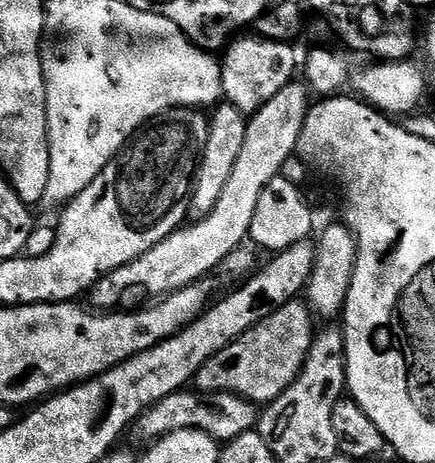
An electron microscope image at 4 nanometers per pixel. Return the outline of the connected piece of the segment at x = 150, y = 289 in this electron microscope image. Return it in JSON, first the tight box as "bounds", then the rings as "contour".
{"bounds":[91,83,310,311],"contour":[[[293,83],[282,87],[270,103],[251,114],[242,152],[234,163],[234,171],[230,171],[230,180],[226,182],[226,187],[222,187],[222,196],[218,203],[214,203],[214,211],[210,211],[210,215],[201,221],[185,224],[138,259],[105,275],[91,290],[91,304],[100,311],[115,310],[123,306],[120,304],[124,301],[124,293],[136,288],[149,293],[152,299],[163,299],[182,287],[193,285],[195,281],[205,280],[209,276],[207,273],[219,270],[225,259],[248,241],[254,210],[266,183],[281,176],[285,172],[284,164],[293,160],[298,135],[302,135],[304,116],[310,108],[308,97],[310,90],[307,84]]]}

